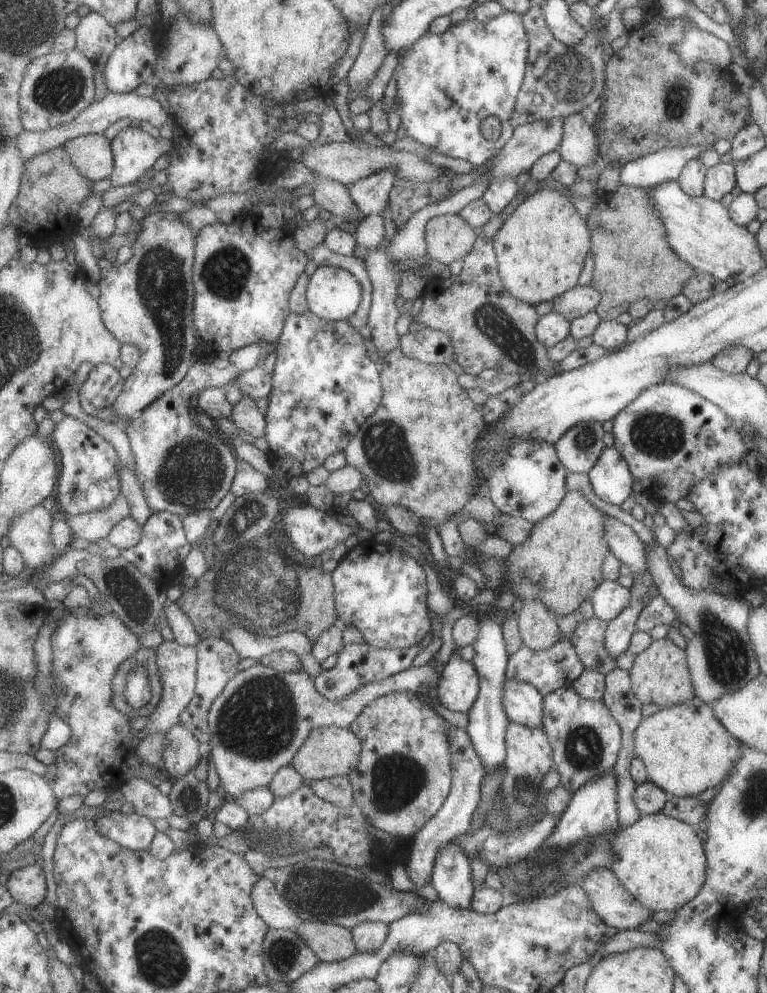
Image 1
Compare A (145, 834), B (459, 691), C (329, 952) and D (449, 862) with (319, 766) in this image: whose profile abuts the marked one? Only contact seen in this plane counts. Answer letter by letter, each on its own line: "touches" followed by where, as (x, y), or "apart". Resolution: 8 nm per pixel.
A: apart
B: apart
C: apart
D: apart

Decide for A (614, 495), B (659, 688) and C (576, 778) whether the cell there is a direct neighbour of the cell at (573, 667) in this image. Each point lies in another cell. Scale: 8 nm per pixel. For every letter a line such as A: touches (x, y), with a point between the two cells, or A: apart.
A: apart
B: apart
C: touches (556, 689)

